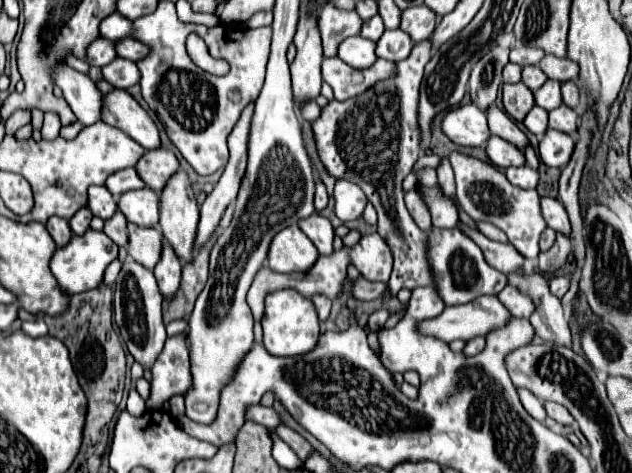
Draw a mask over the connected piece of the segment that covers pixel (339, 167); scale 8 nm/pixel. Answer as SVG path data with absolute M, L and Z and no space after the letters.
M430 39L416 43L410 57L398 63L398 75L394 79L380 81L378 85L370 87L358 97L352 97L348 101L330 101L324 109L318 121L312 123L312 131L316 137L316 147L322 163L326 165L328 173L336 179L348 179L362 187L366 197L374 203L378 211L378 235L388 243L392 257L394 257L394 271L388 281L388 291L396 295L400 289L416 289L416 287L434 287L434 273L430 265L430 257L426 253L426 231L422 231L414 219L410 217L406 205L404 205L404 191L402 191L402 179L412 171L412 165L416 163L422 147L420 147L420 131L418 131L418 87L422 81L424 65L430 59Z

